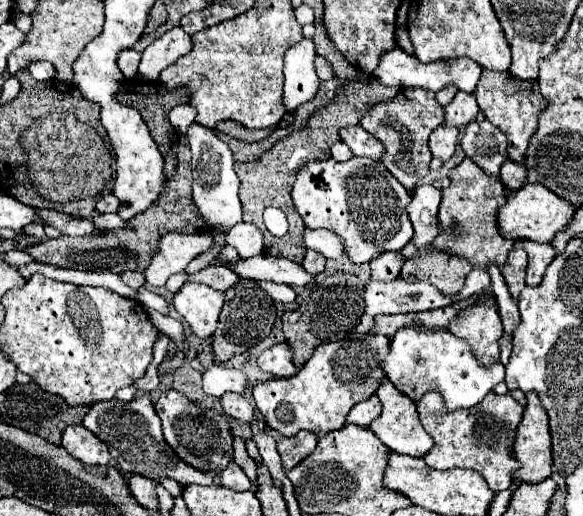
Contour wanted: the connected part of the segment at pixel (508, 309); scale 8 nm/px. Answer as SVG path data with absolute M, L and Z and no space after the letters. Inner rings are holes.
M489 267L487 273L491 275L491 291L497 299L497 309L503 321L503 329L505 333L513 333L515 327L519 325L519 311L517 311L517 303L511 301L511 295L507 291L507 285L503 281L503 277L499 275L499 267Z

